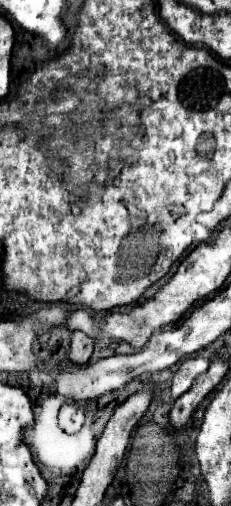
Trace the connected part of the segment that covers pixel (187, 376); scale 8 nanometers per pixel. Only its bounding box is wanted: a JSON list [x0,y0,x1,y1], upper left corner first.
[170,356,210,404]

